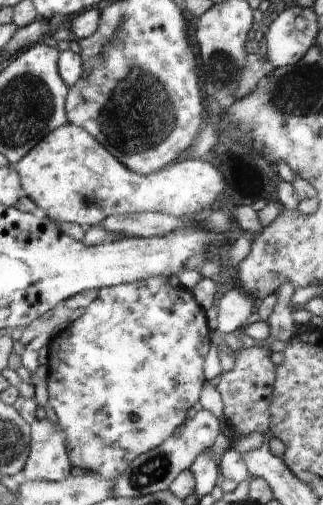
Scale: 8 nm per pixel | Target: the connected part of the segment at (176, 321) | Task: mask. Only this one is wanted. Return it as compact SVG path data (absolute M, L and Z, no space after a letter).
M152 276L148 280L136 280L136 282L102 288L98 291L96 300L86 306L84 314L80 318L75 317L67 330L58 333L45 348L46 359L43 362L48 368L48 384L46 384L48 386L48 400L56 412L58 424L66 432L68 456L70 456L72 467L89 470L92 474L102 476L110 481L117 480L136 456L160 446L166 438L170 438L187 419L187 410L193 408L194 403L199 401L202 386L207 380L203 372L203 365L204 358L211 348L209 332L212 327L212 316L198 305L192 290L186 289L182 285L168 286L167 283L166 276Z

